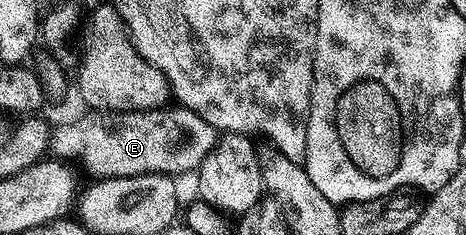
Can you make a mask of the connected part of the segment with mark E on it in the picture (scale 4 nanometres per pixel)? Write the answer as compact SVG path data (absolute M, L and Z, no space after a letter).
M180 105L156 107L150 111L119 111L115 118L109 113L85 114L89 115L54 126L48 150L66 164L78 163L94 180L136 175L178 177L188 171L196 172L219 138L216 127L203 121L199 113Z

